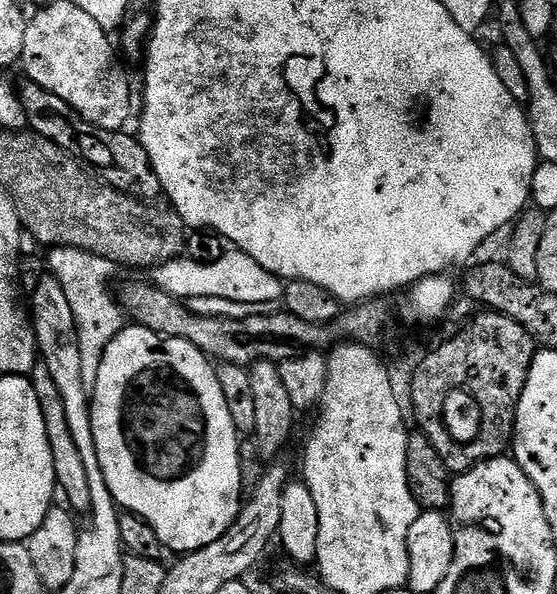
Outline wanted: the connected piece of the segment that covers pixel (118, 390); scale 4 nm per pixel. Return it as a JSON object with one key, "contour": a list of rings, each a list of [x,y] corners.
{"contour":[[[123,327],[122,332],[116,334],[116,338],[112,338],[112,342],[108,342],[104,350],[104,358],[100,362],[100,374],[96,374],[96,386],[92,390],[90,413],[92,434],[96,438],[96,454],[100,458],[100,466],[104,470],[104,478],[108,482],[108,490],[112,494],[115,505],[119,509],[133,512],[142,520],[147,520],[152,530],[156,530],[156,538],[160,538],[165,548],[170,548],[174,554],[195,552],[219,540],[234,525],[244,503],[238,453],[240,433],[238,427],[232,422],[232,414],[228,414],[228,402],[224,402],[224,390],[220,390],[217,367],[212,363],[211,357],[196,346],[192,346],[192,342],[175,336],[160,336],[147,328]]]}

